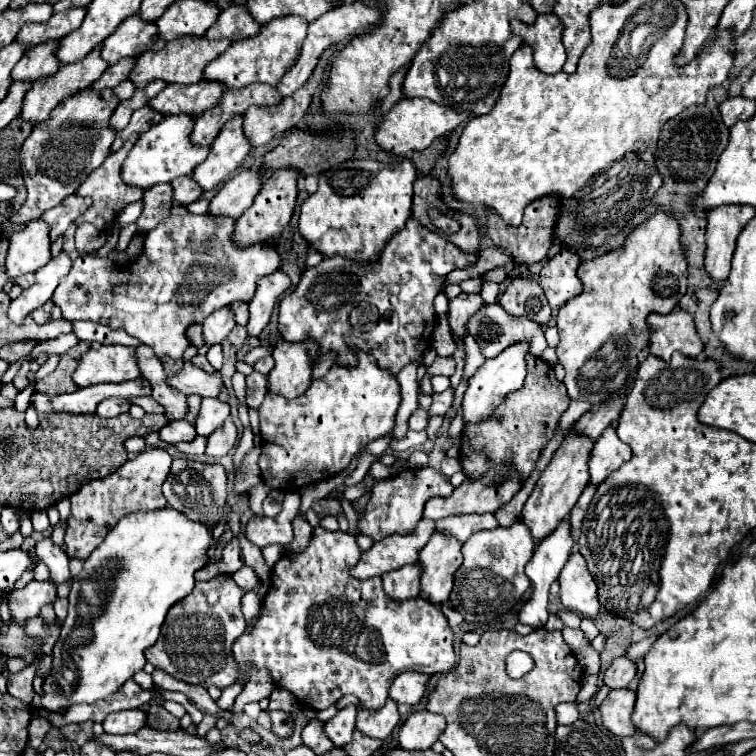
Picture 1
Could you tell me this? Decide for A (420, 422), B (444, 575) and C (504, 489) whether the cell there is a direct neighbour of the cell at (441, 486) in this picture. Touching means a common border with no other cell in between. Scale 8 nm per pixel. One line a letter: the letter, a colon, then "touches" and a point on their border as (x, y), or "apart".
A: apart
B: apart
C: touches (433, 497)

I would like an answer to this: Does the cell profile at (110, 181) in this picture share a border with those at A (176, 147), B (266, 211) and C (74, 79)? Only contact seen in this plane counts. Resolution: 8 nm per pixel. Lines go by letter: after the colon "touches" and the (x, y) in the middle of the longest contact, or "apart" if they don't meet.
A: touches (121, 167)
B: apart
C: apart

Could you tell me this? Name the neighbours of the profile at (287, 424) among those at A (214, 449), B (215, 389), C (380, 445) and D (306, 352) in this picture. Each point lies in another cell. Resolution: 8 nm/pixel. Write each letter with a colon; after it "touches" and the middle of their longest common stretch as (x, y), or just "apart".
A: apart
B: apart
C: touches (378, 438)
D: touches (293, 397)

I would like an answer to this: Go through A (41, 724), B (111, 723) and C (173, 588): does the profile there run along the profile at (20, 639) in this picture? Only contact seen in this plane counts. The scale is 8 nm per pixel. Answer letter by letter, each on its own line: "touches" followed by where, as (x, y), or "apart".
A: apart
B: apart
C: touches (51, 652)

